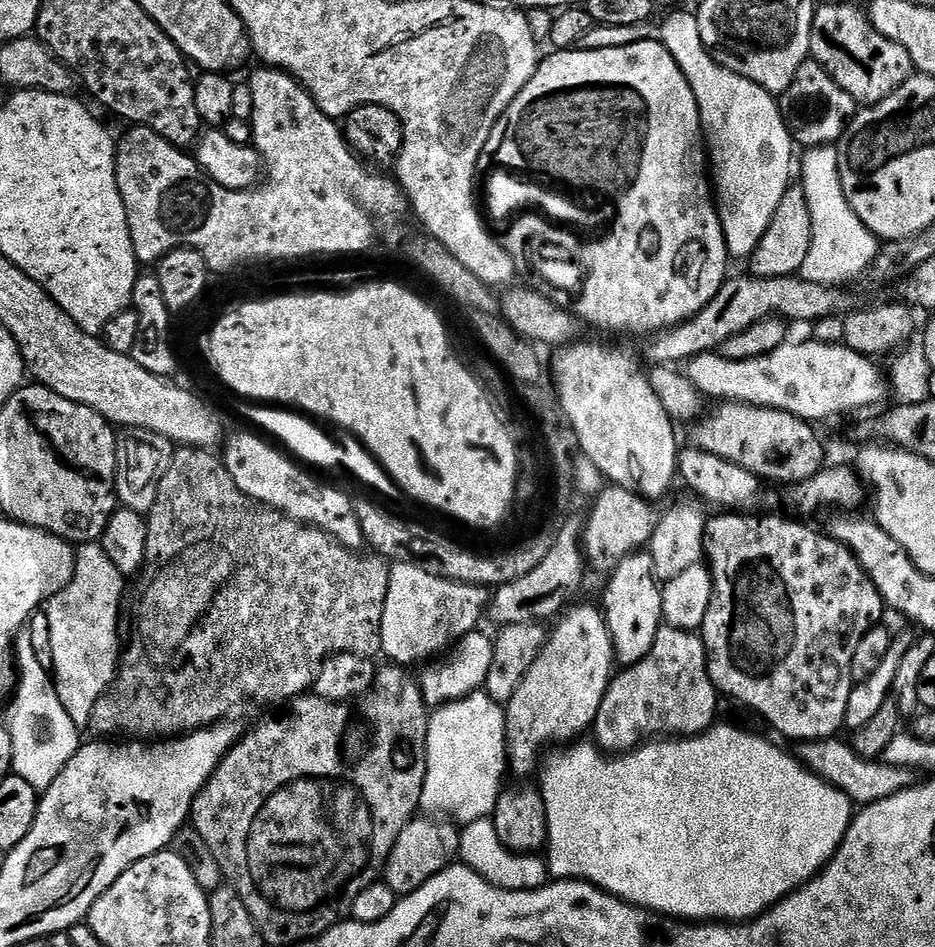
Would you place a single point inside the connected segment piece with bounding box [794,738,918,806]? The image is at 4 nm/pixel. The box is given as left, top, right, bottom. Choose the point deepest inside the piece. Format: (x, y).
(866, 782)

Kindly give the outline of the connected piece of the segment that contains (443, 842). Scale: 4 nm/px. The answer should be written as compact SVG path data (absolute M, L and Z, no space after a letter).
M420 814L413 818L409 824L398 834L398 842L394 842L394 850L390 850L390 858L384 864L382 873L383 883L394 890L397 897L409 896L411 892L418 891L430 878L434 878L443 868L449 867L460 855L460 828L447 818L433 818L428 814Z

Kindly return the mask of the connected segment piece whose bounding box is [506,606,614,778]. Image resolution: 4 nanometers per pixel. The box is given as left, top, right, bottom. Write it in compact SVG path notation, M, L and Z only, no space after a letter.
M569 607L559 617L560 625L553 632L551 629L544 649L506 706L508 764L511 771L513 768L520 775L517 777L528 778L536 763L538 768L540 748L546 747L551 740L564 746L583 737L580 735L595 725L598 706L602 706L602 698L612 683L612 639L604 613L599 607L576 607Z

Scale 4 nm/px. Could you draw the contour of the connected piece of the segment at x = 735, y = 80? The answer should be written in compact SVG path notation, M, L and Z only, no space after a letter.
M672 10L665 15L668 17L660 28L658 39L666 46L666 50L670 50L670 54L674 54L674 62L678 62L682 74L686 74L686 82L690 82L694 98L698 102L700 126L704 129L706 151L710 157L710 180L714 185L714 199L720 213L728 255L732 258L748 258L758 246L758 242L762 242L762 234L766 234L770 218L774 218L774 210L778 210L778 202L782 202L782 194L786 194L786 190L793 183L792 133L784 124L777 97L762 86L717 64L716 59L704 48L695 15L691 11L680 11Z

